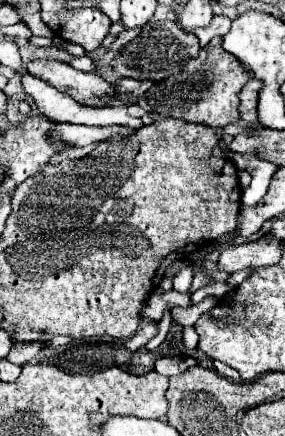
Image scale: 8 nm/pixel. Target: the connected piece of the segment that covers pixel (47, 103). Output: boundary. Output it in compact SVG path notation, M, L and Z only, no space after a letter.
M24 76L22 84L24 84L24 92L32 96L40 112L46 114L52 122L72 122L72 124L90 124L90 126L120 124L131 128L143 126L140 118L132 118L126 114L126 106L120 108L80 106L72 96L58 92L56 88L34 76Z

